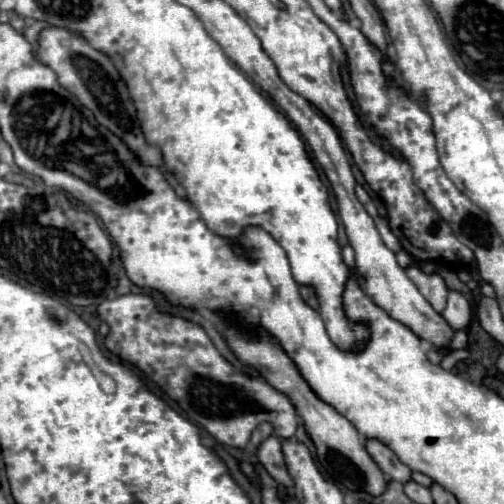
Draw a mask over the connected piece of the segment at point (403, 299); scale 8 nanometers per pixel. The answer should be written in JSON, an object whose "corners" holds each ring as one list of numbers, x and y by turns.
{"corners":[[338,210,344,222,348,242,356,252,356,268,364,276,364,292,374,300,378,308,382,308,388,316,408,326,416,336,434,342,436,346,446,346,452,340,454,330,446,324,446,320,426,302,426,298,418,292,414,282,406,276,406,272,398,266,392,250,382,242,374,218,366,210]]}

